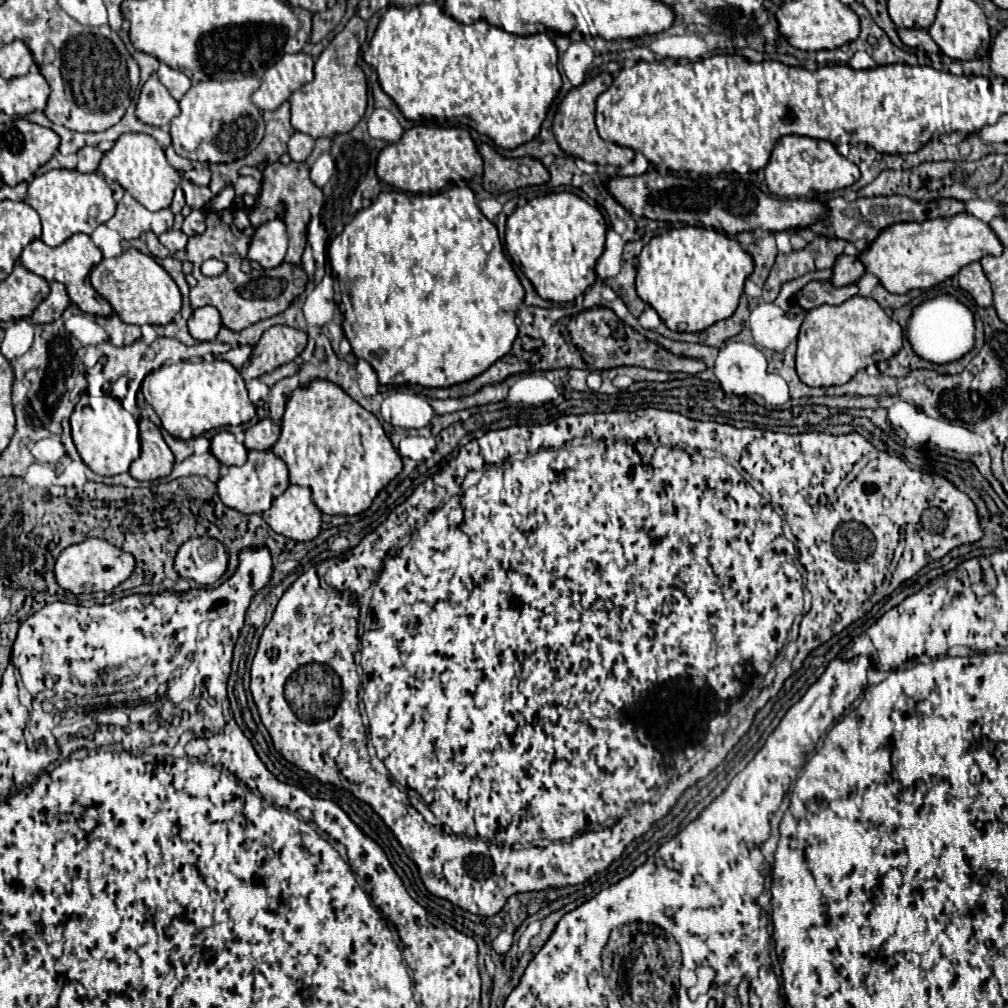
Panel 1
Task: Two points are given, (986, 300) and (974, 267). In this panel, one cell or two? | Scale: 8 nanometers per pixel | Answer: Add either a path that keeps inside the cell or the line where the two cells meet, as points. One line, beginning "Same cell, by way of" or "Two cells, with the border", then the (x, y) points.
Same cell, by way of (982, 284)

